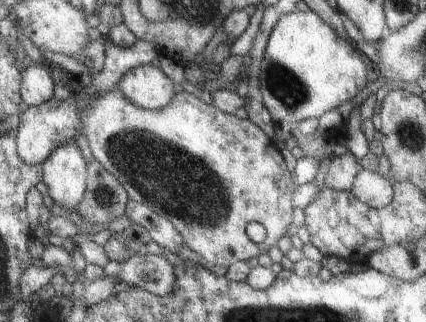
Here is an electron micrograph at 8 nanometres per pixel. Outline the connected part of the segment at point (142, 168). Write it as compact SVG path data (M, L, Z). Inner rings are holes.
M119 86L113 87L103 94L85 98L85 106L81 106L81 118L85 118L85 136L90 142L92 154L103 162L105 166L120 178L124 183L125 188L129 191L130 196L142 203L148 204L154 208L161 216L165 216L167 220L171 220L177 227L177 230L183 234L185 242L191 246L191 249L201 254L201 256L211 265L226 266L229 268L234 262L238 260L248 261L253 256L261 256L267 252L267 248L271 248L283 234L285 228L291 222L291 212L293 212L294 195L296 194L296 184L293 183L292 174L289 168L285 165L285 160L281 152L275 146L272 138L265 134L256 123L249 119L241 119L237 115L219 110L213 104L207 104L199 99L195 94L187 91L179 93L173 102L164 109L146 109L137 106L137 103L131 102L127 98L124 90L119 90ZM249 222L259 222L263 224L266 230L265 240L263 242L255 243L249 239L245 228Z

